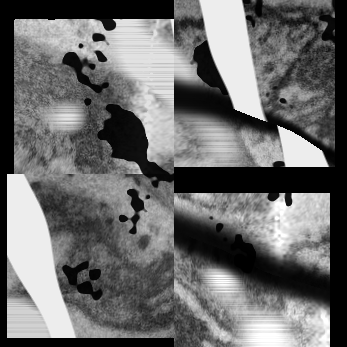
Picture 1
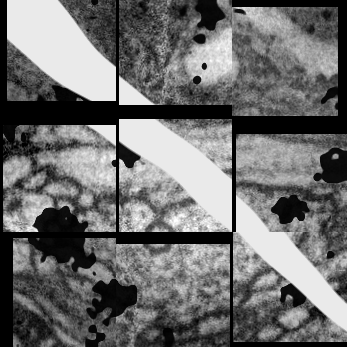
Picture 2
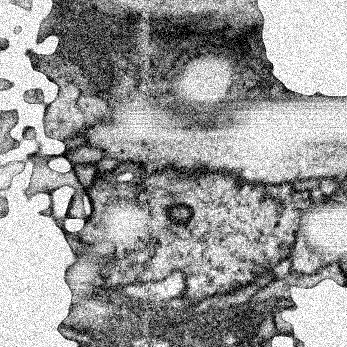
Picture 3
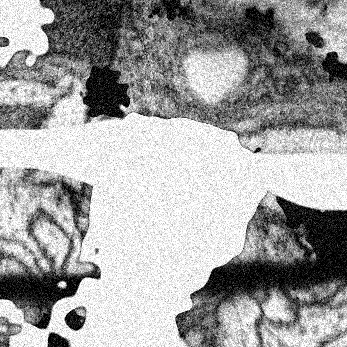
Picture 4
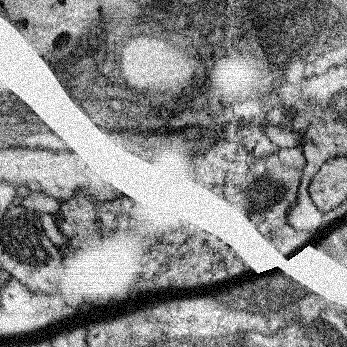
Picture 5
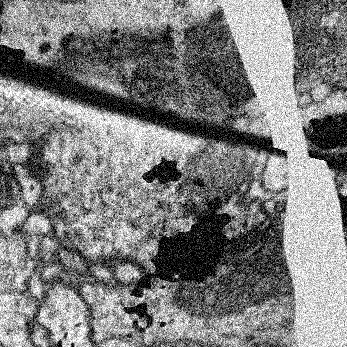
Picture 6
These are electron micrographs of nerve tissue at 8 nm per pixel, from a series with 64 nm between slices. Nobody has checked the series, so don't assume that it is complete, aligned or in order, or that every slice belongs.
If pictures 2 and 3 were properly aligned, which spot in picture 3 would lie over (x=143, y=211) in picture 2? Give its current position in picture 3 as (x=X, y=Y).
(x=160, y=190)

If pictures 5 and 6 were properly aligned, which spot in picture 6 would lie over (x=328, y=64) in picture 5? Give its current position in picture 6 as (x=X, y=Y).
(x=322, y=93)

